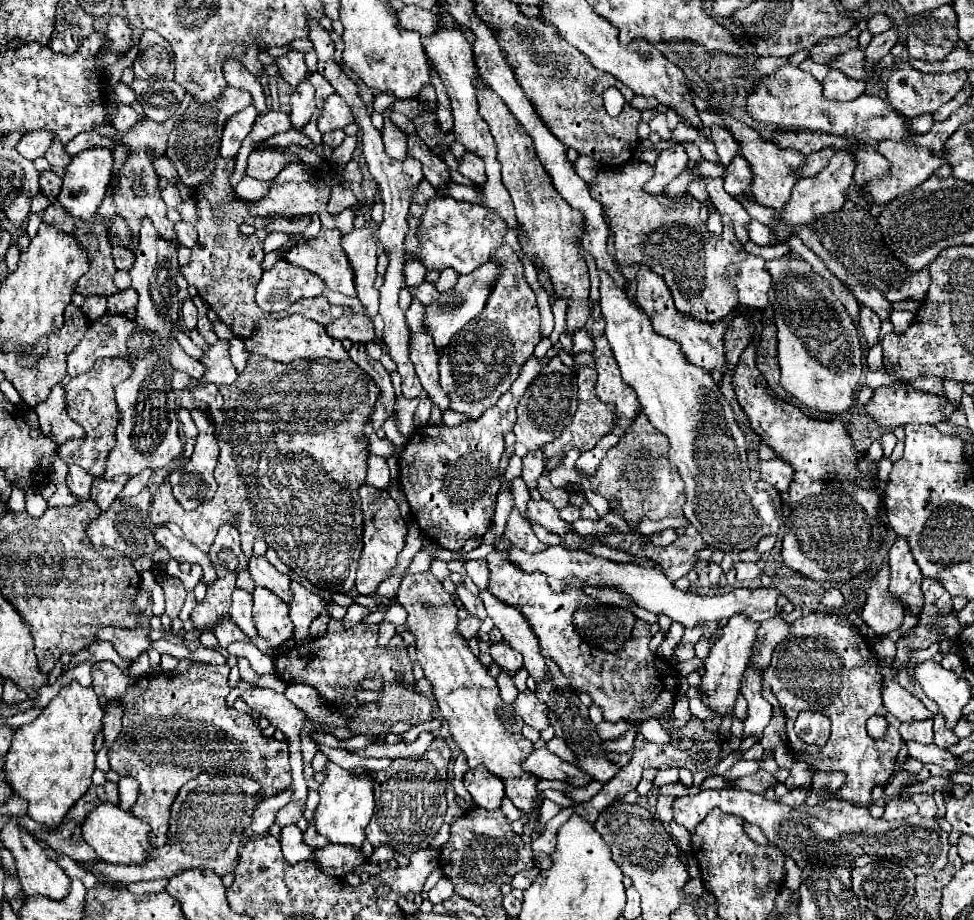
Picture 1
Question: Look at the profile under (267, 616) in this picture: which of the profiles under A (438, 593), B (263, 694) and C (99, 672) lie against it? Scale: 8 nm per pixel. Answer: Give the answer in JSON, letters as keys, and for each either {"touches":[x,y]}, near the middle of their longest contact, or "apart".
{"A":"apart","B":"apart","C":"apart"}

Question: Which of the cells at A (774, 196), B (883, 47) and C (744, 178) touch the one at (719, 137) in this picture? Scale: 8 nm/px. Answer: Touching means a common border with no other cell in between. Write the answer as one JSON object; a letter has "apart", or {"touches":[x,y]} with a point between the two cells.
{"A":{"touches":[733,137]},"B":"apart","C":{"touches":[732,159]}}

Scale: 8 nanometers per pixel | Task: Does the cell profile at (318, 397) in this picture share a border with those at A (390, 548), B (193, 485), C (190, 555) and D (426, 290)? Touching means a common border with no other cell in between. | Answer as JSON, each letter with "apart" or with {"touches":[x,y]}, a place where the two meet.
{"A":{"touches":[361,534]},"B":{"touches":[214,478]},"C":{"touches":[195,544]},"D":"apart"}

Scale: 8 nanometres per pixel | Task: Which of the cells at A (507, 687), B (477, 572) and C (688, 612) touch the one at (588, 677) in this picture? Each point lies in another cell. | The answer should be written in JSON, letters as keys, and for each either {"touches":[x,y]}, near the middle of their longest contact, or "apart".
{"A":"apart","B":{"touches":[489,572]},"C":{"touches":[518,565]}}

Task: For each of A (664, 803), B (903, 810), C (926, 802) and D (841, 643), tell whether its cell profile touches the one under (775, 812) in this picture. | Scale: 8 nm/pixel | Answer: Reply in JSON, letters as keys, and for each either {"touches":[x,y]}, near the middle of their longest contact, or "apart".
{"A":{"touches":[671,807]},"B":{"touches":[898,818]},"C":{"touches":[925,816]},"D":{"touches":[850,801]}}

